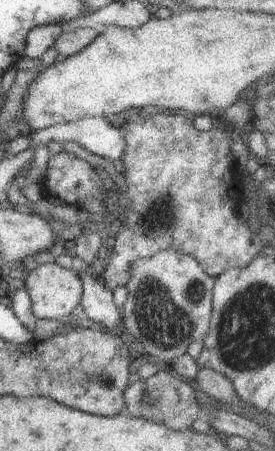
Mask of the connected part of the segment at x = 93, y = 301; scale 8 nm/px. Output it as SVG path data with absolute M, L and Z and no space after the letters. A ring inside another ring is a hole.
M80 271L77 274L82 281L82 307L84 315L94 322L100 323L109 332L119 333L126 337L123 326L123 317L119 308L116 307L112 292L100 285L98 279L90 271Z

